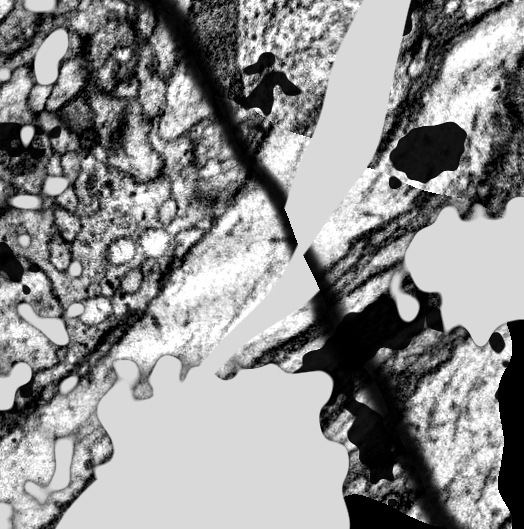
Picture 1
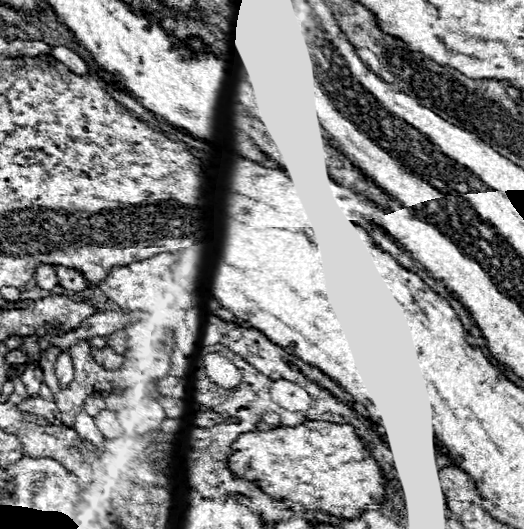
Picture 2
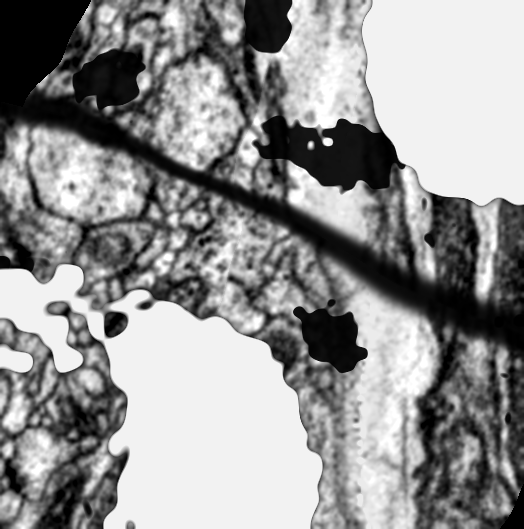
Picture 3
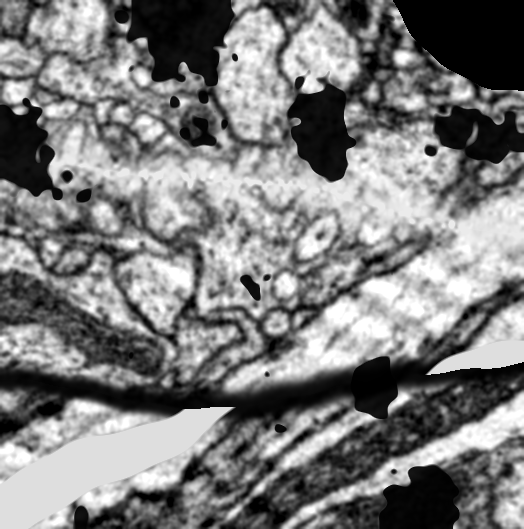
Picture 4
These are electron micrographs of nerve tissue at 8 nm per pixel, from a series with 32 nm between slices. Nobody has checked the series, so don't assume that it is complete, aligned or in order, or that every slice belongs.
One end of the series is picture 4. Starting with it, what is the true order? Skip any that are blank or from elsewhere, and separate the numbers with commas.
4, 3, 2, 1

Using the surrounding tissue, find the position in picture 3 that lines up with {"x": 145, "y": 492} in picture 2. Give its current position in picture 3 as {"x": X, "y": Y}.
{"x": 68, "y": 248}

